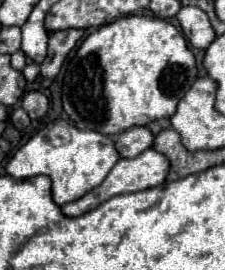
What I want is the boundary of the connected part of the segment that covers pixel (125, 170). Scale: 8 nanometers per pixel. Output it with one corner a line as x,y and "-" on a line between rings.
146,149
144,153
140,153
134,159
120,159
114,165
114,169
108,173
108,177
98,187
94,187
92,191
88,191
78,201
72,201
72,203
62,205
62,213
68,215
68,217
78,217
78,215
82,215
86,211
96,209
98,205
102,205
104,201
108,201
114,195
134,193
134,191
144,191
144,189
150,189
150,187
158,187
158,185
162,185
166,181
168,171
170,171
170,163
166,163
166,155
162,155
162,153
154,151
154,149

